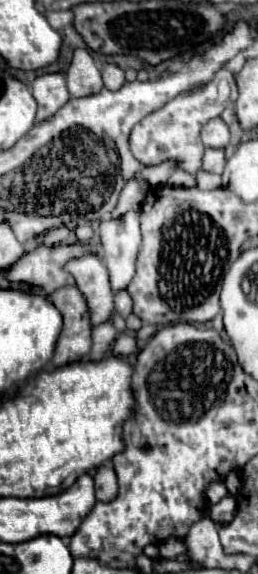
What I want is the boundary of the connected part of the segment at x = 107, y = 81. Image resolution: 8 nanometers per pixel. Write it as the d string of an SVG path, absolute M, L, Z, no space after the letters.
M107 64L107 66L101 70L101 76L103 76L103 86L105 86L105 88L111 88L111 90L121 88L123 82L125 82L123 70L117 68L117 66L113 66L113 64Z

